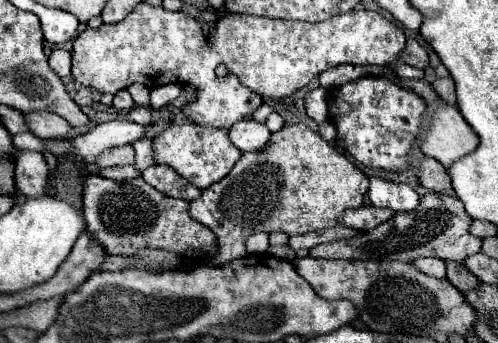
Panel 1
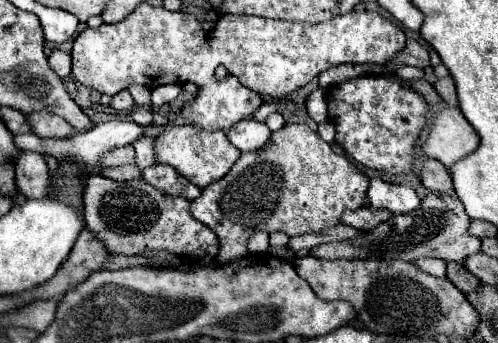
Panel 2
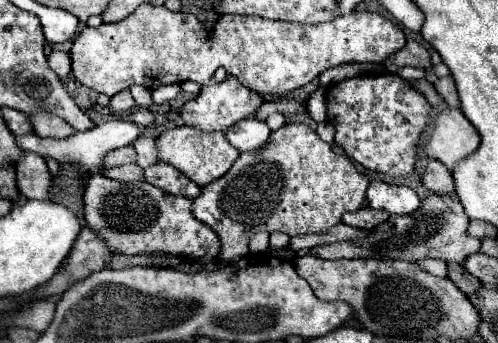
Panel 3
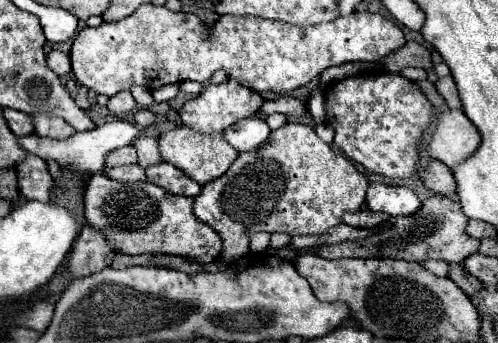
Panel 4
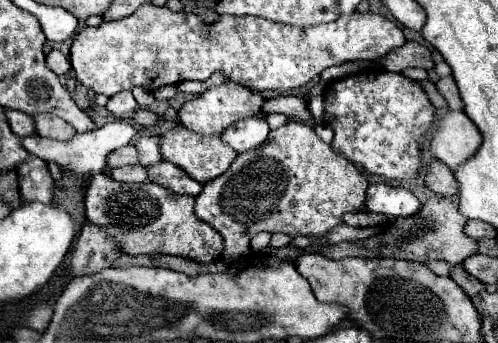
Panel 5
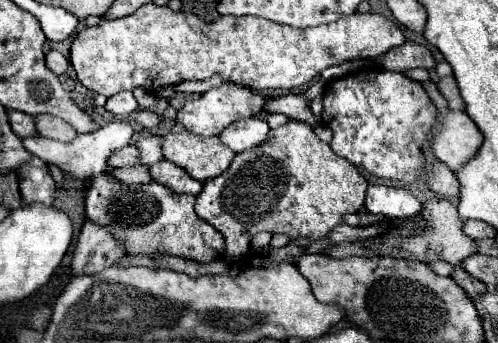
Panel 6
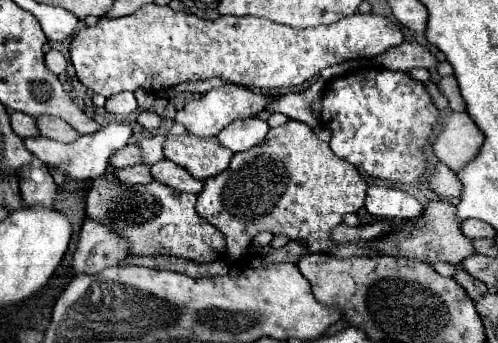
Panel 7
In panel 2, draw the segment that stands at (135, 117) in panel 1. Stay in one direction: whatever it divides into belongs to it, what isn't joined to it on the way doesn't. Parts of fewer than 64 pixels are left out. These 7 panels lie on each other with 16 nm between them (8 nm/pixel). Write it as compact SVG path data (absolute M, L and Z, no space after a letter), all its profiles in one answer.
M136 108L136 110L132 110L132 112L128 114L128 118L130 118L132 122L140 124L140 126L150 126L152 120L154 120L154 116L152 116L152 112L150 112L148 108Z

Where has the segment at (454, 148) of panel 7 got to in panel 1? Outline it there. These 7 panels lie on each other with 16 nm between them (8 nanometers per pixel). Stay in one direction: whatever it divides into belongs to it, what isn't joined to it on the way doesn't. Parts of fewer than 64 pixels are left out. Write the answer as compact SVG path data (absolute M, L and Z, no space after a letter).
M440 106L428 128L428 134L422 142L422 152L430 158L436 158L446 168L470 154L478 146L478 136L472 126L464 120L456 106Z

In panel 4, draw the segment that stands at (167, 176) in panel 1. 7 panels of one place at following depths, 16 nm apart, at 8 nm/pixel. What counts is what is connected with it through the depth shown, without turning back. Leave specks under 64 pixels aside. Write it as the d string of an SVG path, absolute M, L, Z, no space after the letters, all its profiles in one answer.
M158 162L148 170L148 180L152 184L158 184L162 188L166 188L168 192L174 192L174 194L188 194L192 198L196 198L202 190L202 186L194 180L190 180L182 170L178 170L176 166L172 166L170 162Z

